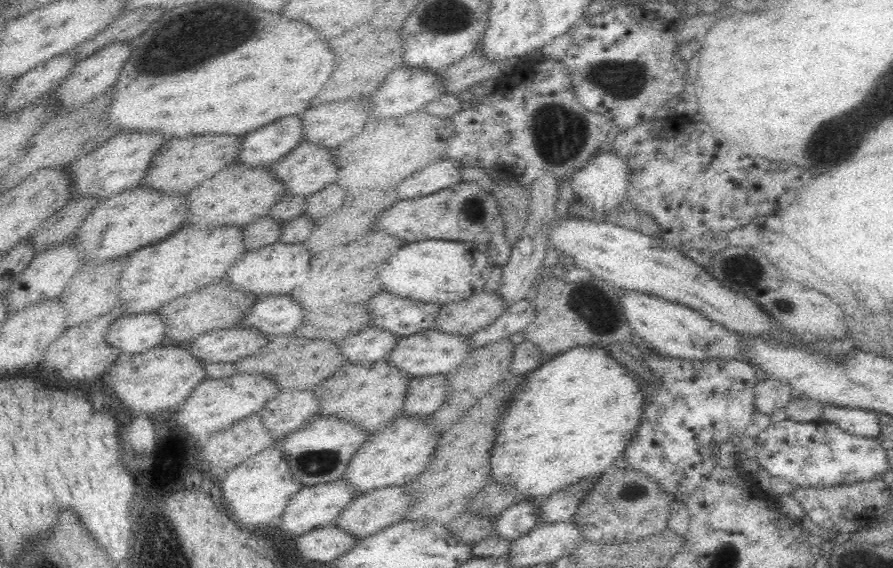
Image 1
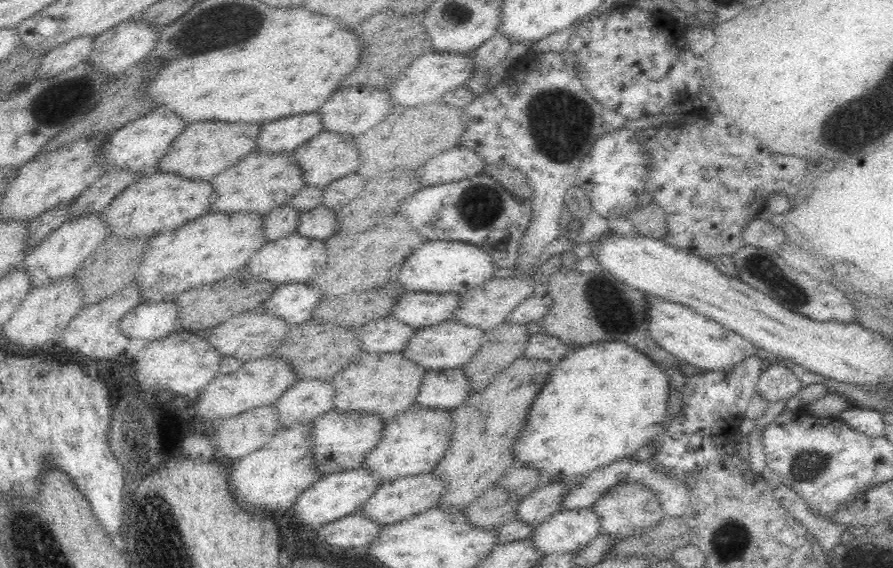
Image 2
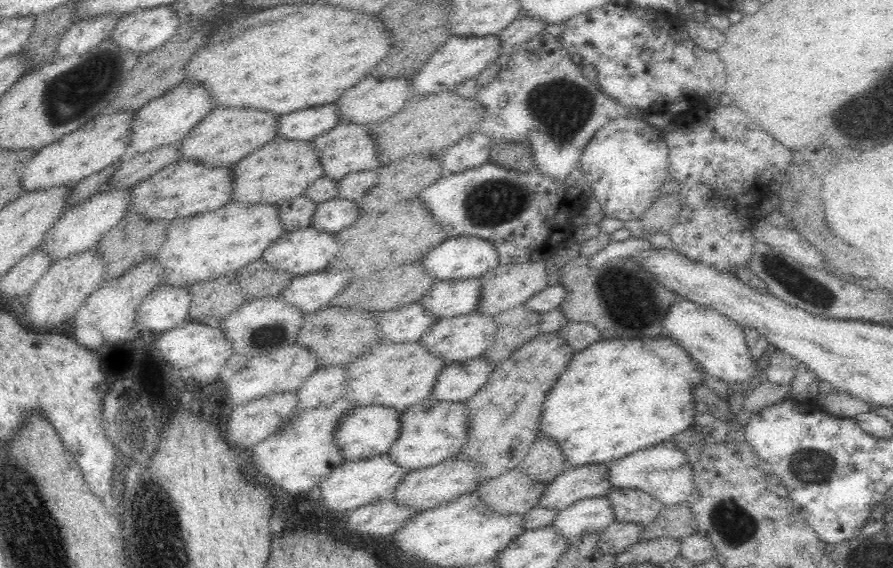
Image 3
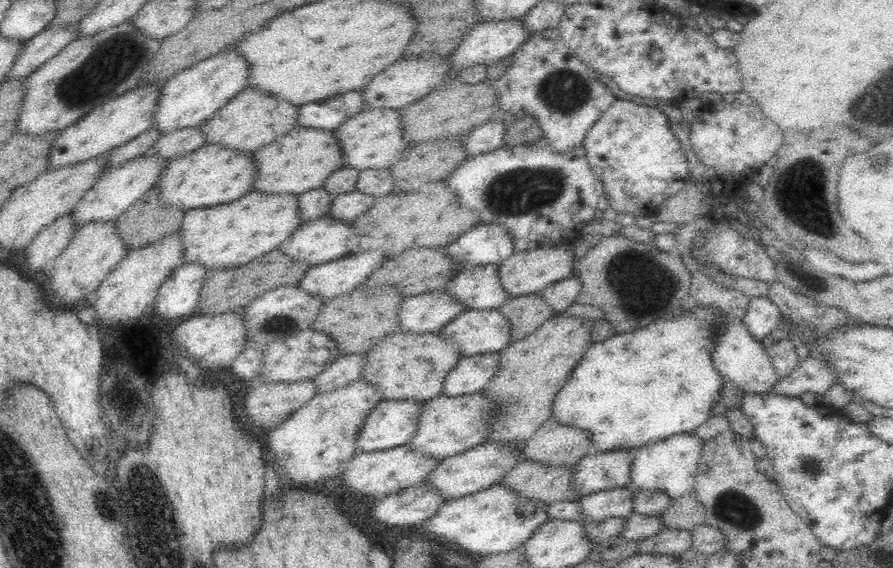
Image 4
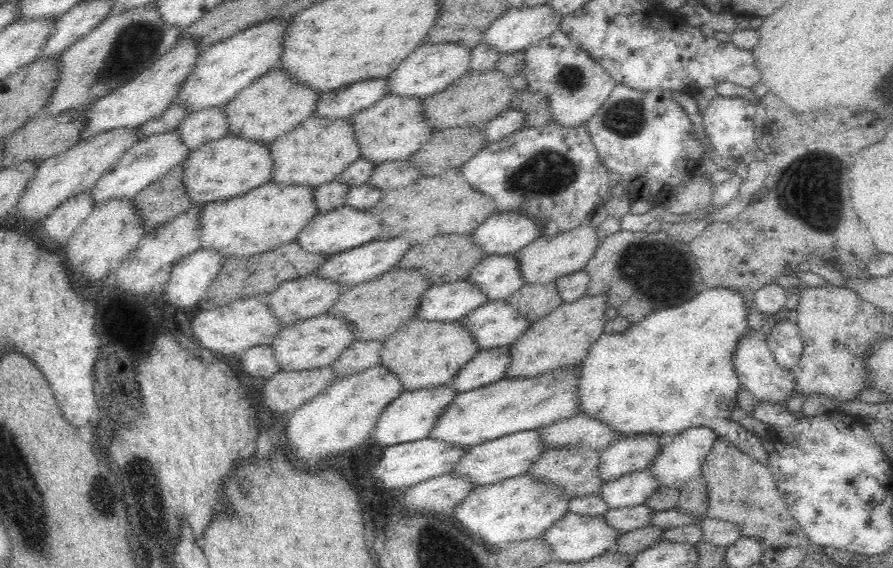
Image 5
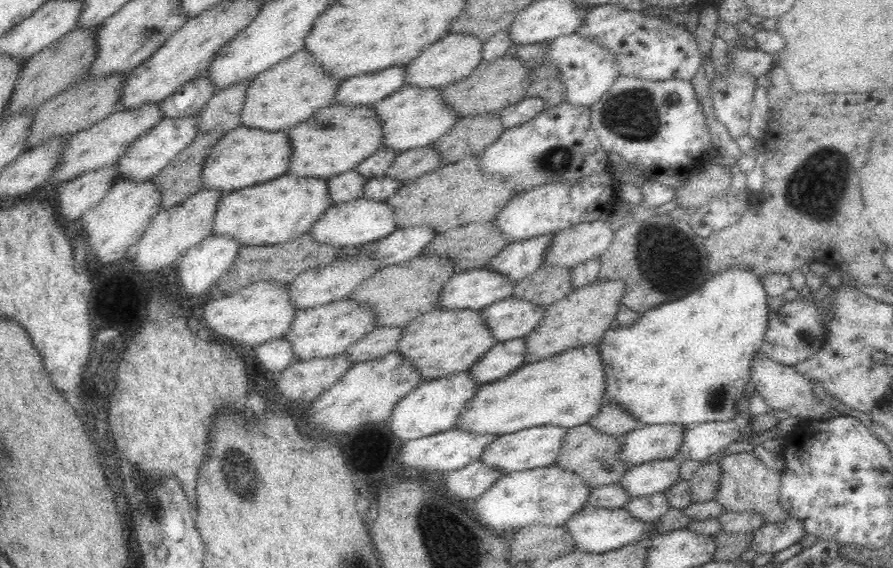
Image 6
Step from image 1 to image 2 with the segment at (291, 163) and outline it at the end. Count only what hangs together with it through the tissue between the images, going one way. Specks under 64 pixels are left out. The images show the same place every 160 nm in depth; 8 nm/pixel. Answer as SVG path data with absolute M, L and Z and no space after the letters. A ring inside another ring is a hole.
M320 131L316 136L301 144L300 148L295 148L291 151L290 157L302 170L304 186L310 185L320 189L334 182L334 180L358 170L360 158L358 157L358 147L354 144L355 139L352 135Z

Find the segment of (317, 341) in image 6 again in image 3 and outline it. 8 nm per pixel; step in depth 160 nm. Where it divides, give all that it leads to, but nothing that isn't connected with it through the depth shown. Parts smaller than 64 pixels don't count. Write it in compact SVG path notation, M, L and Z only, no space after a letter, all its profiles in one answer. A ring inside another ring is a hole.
M296 345L276 348L270 354L249 358L246 366L224 383L225 402L228 406L238 406L251 400L279 392L290 392L300 388L306 378L316 372L318 359L314 352Z

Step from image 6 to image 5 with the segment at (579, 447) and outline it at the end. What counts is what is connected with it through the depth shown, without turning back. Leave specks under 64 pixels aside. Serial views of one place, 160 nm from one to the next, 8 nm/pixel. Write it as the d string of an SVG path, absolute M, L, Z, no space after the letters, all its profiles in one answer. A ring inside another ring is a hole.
M556 448L556 450L548 450L538 459L534 460L534 464L526 470L526 475L530 475L542 483L554 483L564 492L562 495L566 499L582 498L583 496L594 495L598 493L600 486L603 485L600 479L601 452L589 450L588 448Z

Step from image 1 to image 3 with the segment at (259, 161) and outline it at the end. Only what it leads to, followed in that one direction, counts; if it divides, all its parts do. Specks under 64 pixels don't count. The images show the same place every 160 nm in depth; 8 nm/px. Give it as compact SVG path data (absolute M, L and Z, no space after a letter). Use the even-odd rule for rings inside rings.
M334 104L306 108L306 110L297 110L282 116L276 128L276 137L312 141L316 136L328 132L339 123L338 111Z

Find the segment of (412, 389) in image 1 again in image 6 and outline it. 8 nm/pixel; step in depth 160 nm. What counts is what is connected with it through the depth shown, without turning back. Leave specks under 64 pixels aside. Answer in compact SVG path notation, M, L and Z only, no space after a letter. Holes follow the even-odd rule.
M524 338L497 343L487 354L473 364L468 372L478 386L505 378L524 365Z

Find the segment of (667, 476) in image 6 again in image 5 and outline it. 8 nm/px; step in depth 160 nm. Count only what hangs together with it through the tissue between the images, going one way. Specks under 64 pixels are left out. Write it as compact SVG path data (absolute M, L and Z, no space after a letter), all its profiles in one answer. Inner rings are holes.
M644 469L603 483L597 494L606 501L608 509L626 508L645 503L658 487L658 479Z

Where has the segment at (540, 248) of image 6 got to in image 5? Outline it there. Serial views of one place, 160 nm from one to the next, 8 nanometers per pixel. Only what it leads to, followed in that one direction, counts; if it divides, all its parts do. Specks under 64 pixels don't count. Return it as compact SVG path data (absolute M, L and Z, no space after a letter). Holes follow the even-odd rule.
M512 254L484 256L468 272L466 281L476 285L484 293L486 302L505 301L524 285L518 261Z

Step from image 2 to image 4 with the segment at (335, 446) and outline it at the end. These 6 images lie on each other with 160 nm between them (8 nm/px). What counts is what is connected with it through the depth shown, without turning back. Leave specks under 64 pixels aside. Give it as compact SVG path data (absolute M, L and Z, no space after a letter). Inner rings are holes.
M381 400L368 412L356 434L356 453L384 451L406 444L418 426L420 401Z

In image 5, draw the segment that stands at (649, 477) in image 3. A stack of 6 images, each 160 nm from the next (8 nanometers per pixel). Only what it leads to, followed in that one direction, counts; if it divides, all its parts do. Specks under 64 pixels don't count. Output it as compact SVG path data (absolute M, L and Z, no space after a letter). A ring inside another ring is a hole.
M692 427L677 432L668 438L656 458L646 464L646 469L658 479L660 486L681 490L690 479L700 474L702 461L711 452L716 439L718 434L710 427Z

